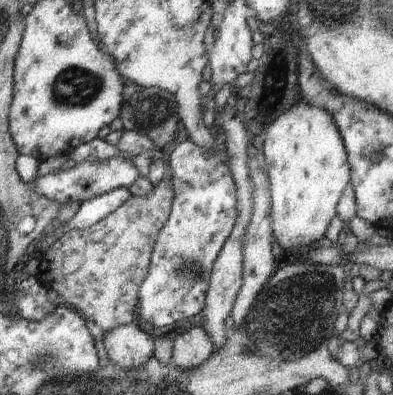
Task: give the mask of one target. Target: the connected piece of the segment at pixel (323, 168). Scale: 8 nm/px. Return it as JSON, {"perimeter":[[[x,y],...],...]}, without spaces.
{"perimeter":[[[299,100],[266,126],[262,152],[265,161],[263,172],[268,178],[269,218],[273,243],[278,254],[287,250],[298,253],[324,236],[330,220],[336,215],[339,197],[349,180],[349,165],[343,141],[329,113]]]}

